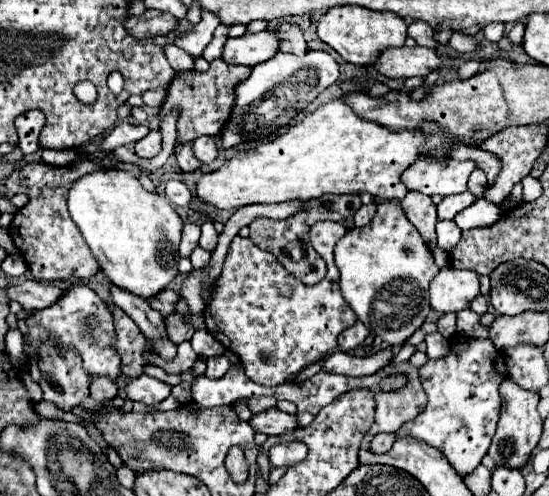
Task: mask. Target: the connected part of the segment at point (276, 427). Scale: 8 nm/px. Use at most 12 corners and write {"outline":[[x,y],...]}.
{"outline":[[280,409],[258,413],[254,431],[284,435],[298,429],[298,417]]}

